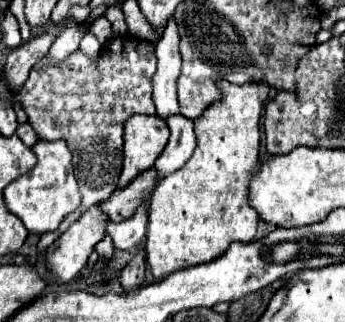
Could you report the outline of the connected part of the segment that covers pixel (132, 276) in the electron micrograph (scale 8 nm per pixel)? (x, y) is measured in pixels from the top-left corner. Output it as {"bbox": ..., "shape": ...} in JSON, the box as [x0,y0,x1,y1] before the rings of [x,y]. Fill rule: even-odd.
{"bbox":[119,248,145,292],"shape":[[[141,248],[137,252],[137,256],[121,270],[119,280],[123,284],[123,290],[125,292],[131,292],[131,290],[137,290],[141,286],[143,278],[145,278],[145,252]]]}

